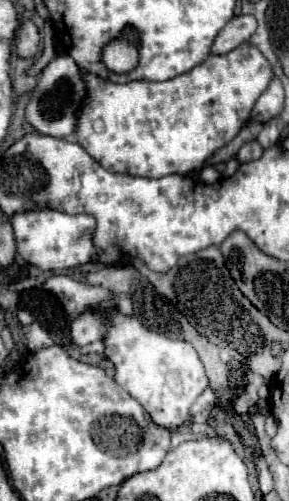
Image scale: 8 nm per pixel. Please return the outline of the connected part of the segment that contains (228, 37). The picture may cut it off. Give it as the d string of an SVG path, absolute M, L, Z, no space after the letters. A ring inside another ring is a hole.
M237 16L237 18L233 18L221 30L221 34L217 34L217 38L213 40L211 54L227 54L229 50L233 50L239 44L247 42L255 30L257 30L257 22L255 22L253 16Z

